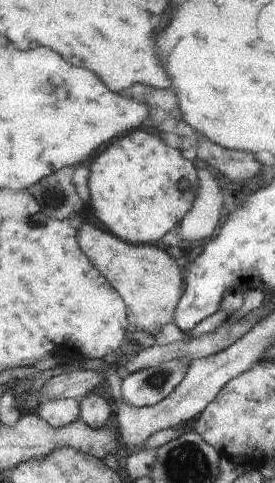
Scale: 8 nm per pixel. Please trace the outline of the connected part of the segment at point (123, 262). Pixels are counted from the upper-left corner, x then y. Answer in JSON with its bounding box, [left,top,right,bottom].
[78,220,183,336]

